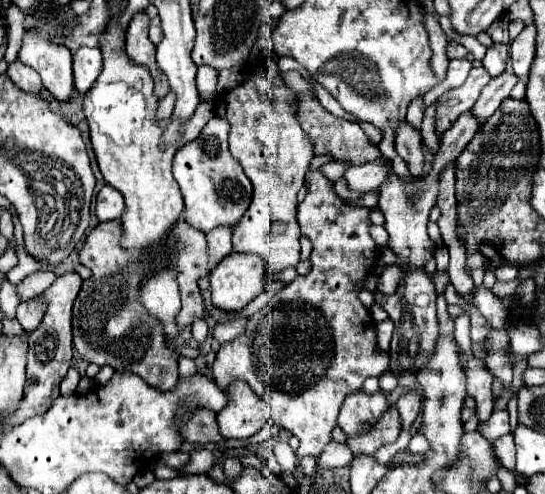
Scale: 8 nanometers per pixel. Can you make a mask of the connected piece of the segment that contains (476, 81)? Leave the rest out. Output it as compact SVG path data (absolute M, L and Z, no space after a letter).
M474 67L462 87L444 93L436 101L436 133L438 135L442 135L446 129L450 129L460 113L474 107L482 87L488 81L490 81L488 71L484 67Z

